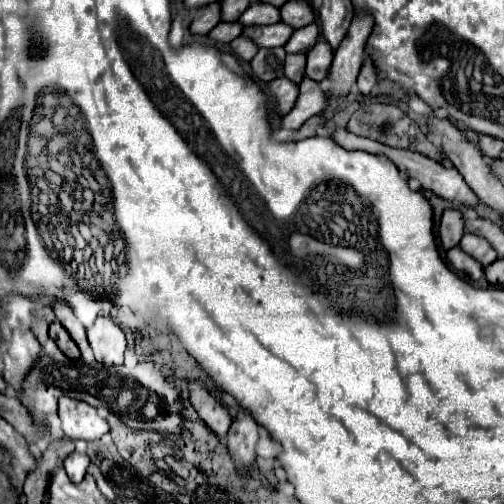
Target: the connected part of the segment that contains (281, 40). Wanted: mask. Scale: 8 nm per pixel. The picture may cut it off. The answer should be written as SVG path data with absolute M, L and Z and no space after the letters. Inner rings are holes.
M284 22L270 24L270 26L246 26L244 36L248 36L252 42L264 48L274 48L274 46L284 46L288 38L292 36L294 28L290 28Z

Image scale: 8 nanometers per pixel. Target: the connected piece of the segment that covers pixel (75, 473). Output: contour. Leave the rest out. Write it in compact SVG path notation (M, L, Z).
M74 452L74 454L70 454L70 456L64 460L64 470L66 470L68 478L70 478L74 484L78 484L78 482L82 482L82 478L86 476L88 464L90 464L90 458L88 458L86 454Z

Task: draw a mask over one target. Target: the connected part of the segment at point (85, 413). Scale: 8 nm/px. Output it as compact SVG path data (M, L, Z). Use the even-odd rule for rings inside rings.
M66 396L58 400L58 416L62 420L62 430L70 440L90 442L102 438L110 430L108 422L98 416L94 406Z

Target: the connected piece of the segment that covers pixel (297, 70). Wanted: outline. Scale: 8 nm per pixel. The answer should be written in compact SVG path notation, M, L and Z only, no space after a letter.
M288 54L286 62L284 62L284 74L300 84L304 78L304 68L306 68L306 54Z

